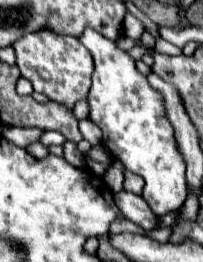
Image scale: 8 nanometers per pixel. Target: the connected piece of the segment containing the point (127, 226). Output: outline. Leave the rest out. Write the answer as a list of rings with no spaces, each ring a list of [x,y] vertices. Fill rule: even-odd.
[[[125,218],[113,222],[110,226],[108,234],[119,234],[122,232],[130,232],[134,234],[146,235],[147,232],[140,226]]]

